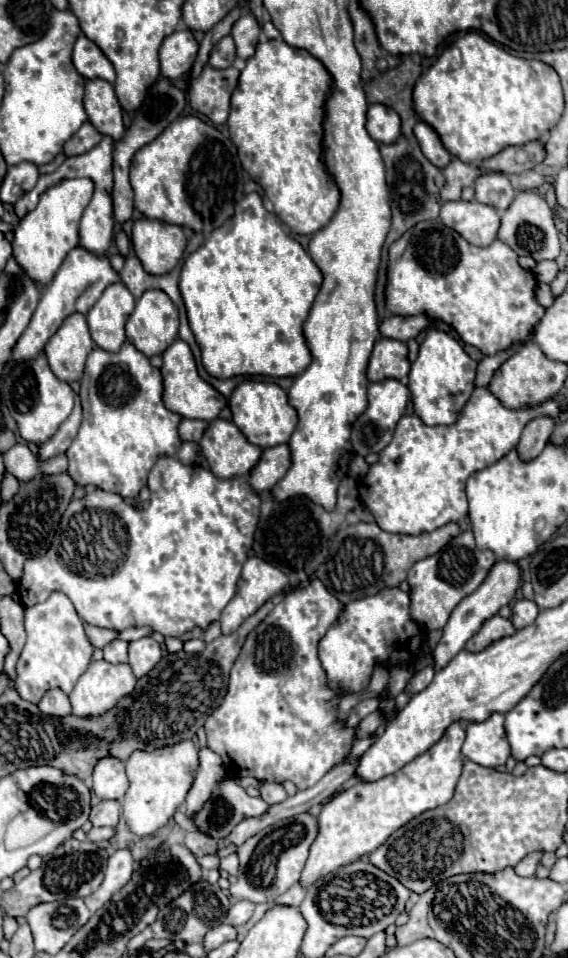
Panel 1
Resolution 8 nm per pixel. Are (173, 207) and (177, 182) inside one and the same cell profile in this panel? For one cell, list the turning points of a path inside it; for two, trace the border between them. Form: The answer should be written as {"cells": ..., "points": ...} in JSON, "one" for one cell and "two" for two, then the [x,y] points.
{"cells":"one","points":[[177,196]]}

